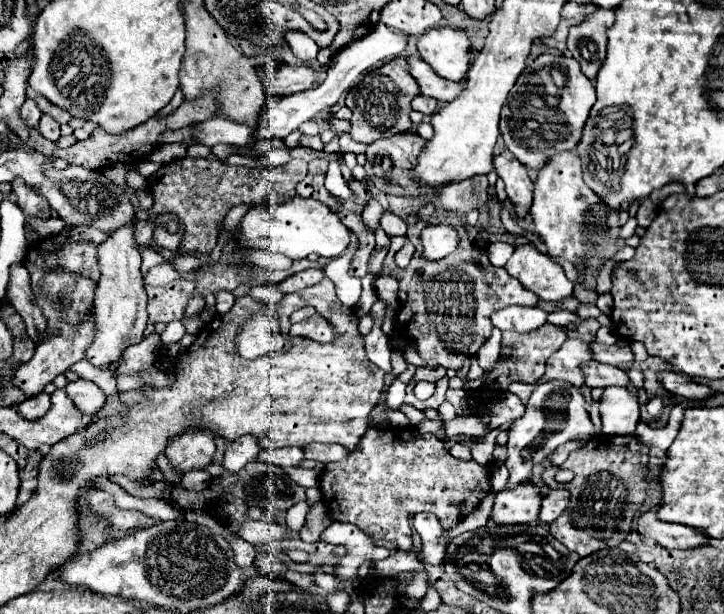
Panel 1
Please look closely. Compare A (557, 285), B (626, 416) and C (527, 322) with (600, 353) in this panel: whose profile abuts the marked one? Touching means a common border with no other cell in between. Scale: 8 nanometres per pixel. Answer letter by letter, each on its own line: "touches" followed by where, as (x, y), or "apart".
A: apart
B: apart
C: apart

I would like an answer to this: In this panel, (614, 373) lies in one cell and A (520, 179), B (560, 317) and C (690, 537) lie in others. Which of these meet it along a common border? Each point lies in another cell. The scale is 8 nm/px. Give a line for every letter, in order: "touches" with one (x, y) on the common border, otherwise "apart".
A: apart
B: apart
C: apart

